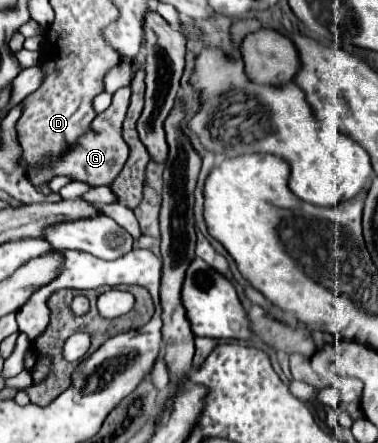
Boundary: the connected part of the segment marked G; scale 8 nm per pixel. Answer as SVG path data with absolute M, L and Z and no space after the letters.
M130 87L118 89L112 97L110 107L96 115L96 119L90 123L88 131L82 137L78 137L74 141L74 145L70 145L66 151L62 151L58 155L48 155L42 169L30 167L22 159L22 169L28 175L28 181L36 187L36 185L42 185L44 181L50 181L56 175L64 175L64 177L70 177L72 181L84 181L92 187L110 185L110 181L114 181L114 177L120 173L120 169L128 157L128 145L122 141L122 121L126 117L128 101L130 101Z

